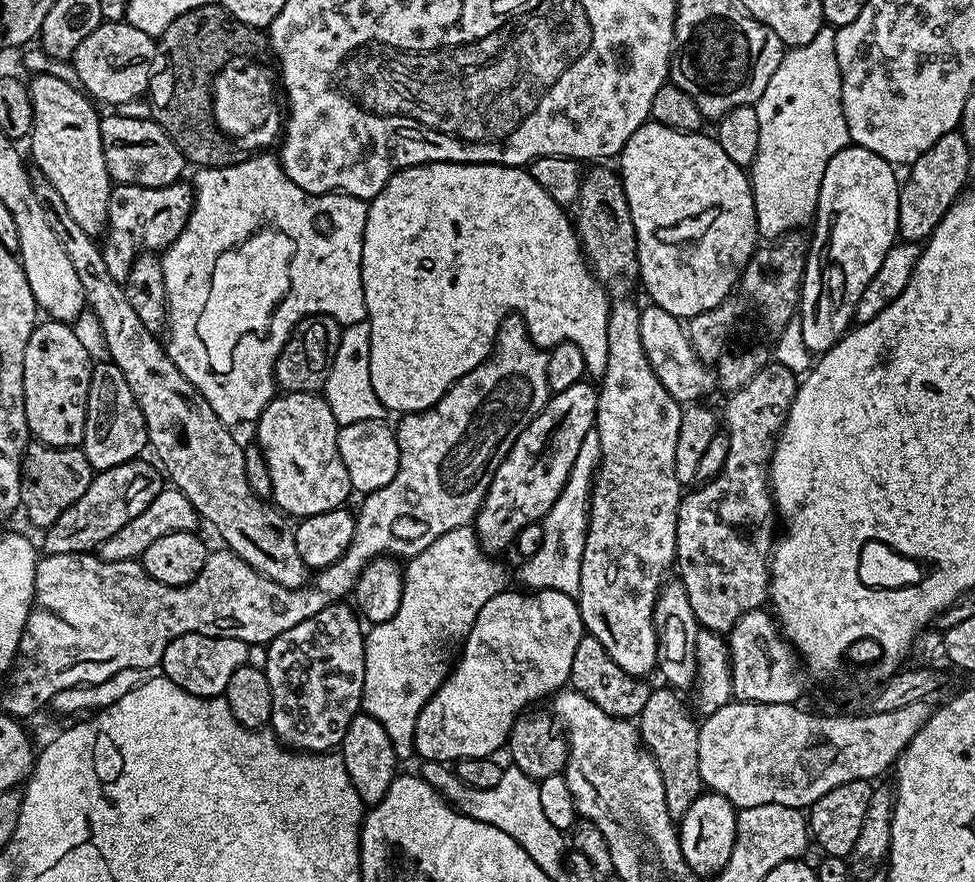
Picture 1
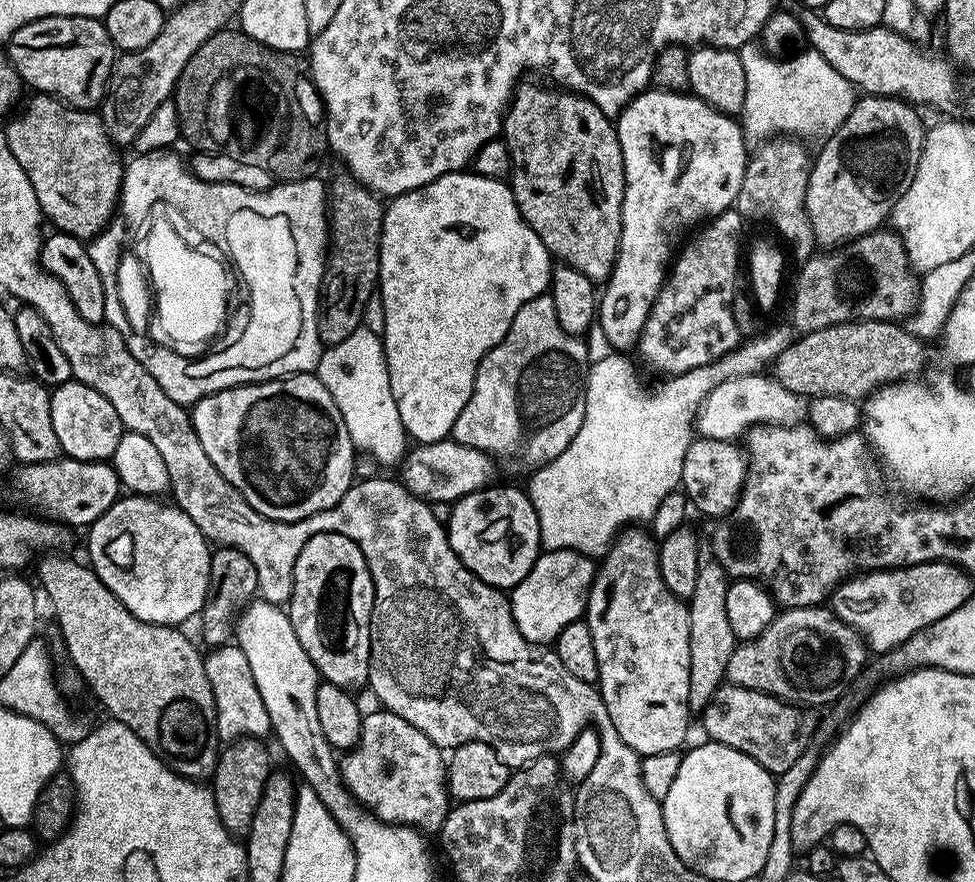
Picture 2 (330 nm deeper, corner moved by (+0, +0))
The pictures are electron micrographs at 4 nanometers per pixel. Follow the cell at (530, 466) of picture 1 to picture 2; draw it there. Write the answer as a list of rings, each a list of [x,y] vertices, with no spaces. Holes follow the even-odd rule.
[[[652,88],[651,90],[639,92],[639,94],[635,96],[623,110],[621,110],[618,119],[615,121],[615,125],[616,137],[622,146],[622,158],[624,159],[622,234],[620,235],[620,249],[616,255],[616,261],[612,267],[611,274],[603,285],[602,295],[598,300],[598,328],[601,328],[601,330],[604,331],[604,336],[612,343],[611,347],[613,349],[628,350],[624,348],[635,349],[637,347],[640,331],[644,329],[646,318],[650,314],[650,310],[654,306],[654,302],[660,293],[660,288],[664,284],[670,271],[670,261],[674,256],[672,244],[677,243],[676,245],[679,245],[681,241],[685,239],[684,231],[686,231],[687,228],[693,227],[692,229],[695,229],[701,222],[707,222],[711,220],[713,216],[729,211],[729,209],[735,205],[736,199],[738,198],[738,190],[742,186],[744,167],[748,164],[750,148],[745,141],[743,127],[741,127],[733,117],[722,114],[718,110],[714,110],[709,104],[698,99],[698,97],[691,94],[685,94],[684,92],[664,92],[660,88]]]

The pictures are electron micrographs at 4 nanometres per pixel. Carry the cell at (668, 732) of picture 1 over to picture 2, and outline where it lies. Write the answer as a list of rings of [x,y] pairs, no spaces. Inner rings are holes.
[[[711,554],[701,555],[698,562],[698,582],[694,594],[687,597],[690,618],[690,694],[688,707],[693,713],[703,713],[710,698],[726,680],[726,666],[738,643],[730,621],[726,618],[726,592],[730,577]]]

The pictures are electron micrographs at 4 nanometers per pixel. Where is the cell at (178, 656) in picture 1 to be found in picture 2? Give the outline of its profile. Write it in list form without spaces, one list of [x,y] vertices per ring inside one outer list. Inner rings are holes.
[[[234,642],[213,647],[209,652],[204,656],[204,664],[210,689],[213,691],[216,734],[219,739],[231,742],[267,737],[272,731],[270,714],[266,714],[266,706],[262,702],[262,694],[258,694],[258,686],[254,686],[254,674],[250,674],[250,662],[246,662],[246,654],[242,654],[242,650]]]

